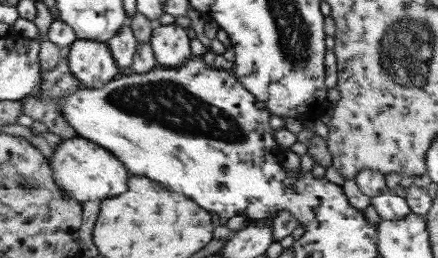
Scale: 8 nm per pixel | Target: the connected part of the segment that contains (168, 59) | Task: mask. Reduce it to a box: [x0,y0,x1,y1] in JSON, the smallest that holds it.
[150,23,193,68]

